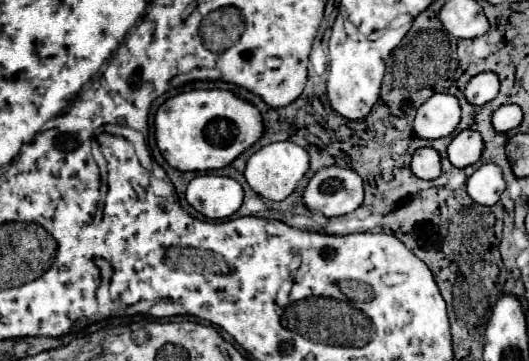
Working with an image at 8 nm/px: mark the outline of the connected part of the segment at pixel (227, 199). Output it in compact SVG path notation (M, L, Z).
M199 175L187 187L187 201L207 219L227 219L243 203L243 187L223 175Z

